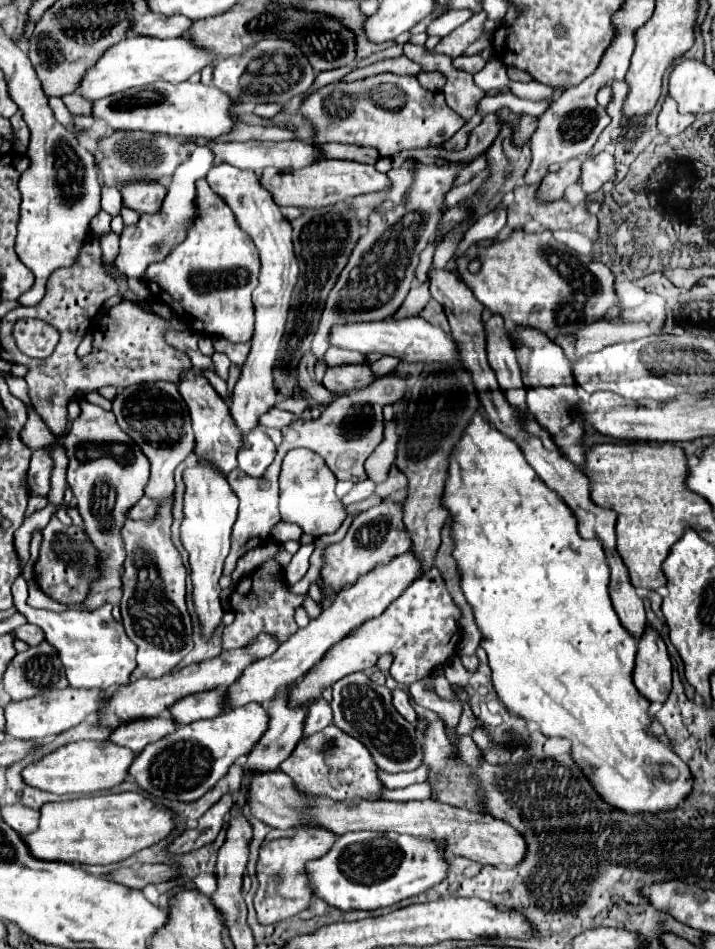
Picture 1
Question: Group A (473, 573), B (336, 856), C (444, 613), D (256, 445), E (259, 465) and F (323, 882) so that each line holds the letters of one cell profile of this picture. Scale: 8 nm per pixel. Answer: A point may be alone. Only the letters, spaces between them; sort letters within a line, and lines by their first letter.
A
B F
C
D E

